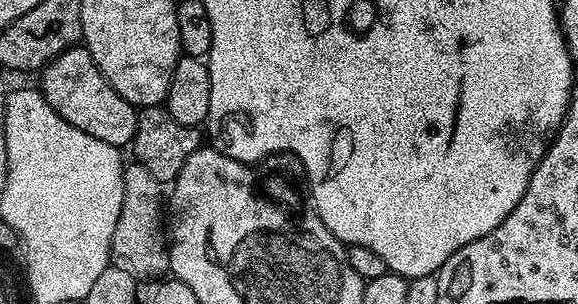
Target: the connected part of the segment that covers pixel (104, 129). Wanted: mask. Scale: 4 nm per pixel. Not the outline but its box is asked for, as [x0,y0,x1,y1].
[39,44,138,148]

